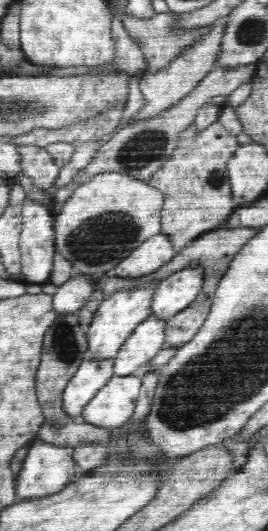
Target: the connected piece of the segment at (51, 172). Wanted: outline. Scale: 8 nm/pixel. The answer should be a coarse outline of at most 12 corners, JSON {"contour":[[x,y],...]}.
{"contour":[[19,145],[22,175],[40,189],[57,183],[60,166],[46,148]]}

